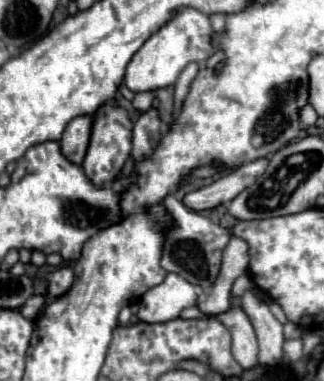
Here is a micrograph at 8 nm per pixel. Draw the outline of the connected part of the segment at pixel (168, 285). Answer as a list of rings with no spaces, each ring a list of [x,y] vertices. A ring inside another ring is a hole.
[[[168,274],[162,284],[150,288],[138,308],[138,320],[142,322],[168,322],[172,318],[178,318],[180,312],[188,306],[192,306],[196,300],[194,286],[180,278],[178,274]]]

